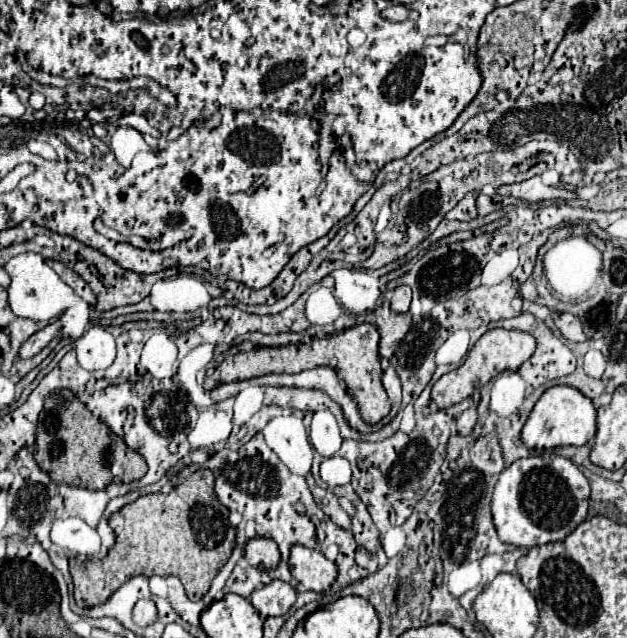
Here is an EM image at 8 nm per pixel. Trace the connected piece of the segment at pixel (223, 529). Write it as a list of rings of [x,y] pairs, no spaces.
[[[198,469],[174,487],[168,495],[152,493],[122,507],[110,517],[110,527],[116,531],[116,545],[104,559],[70,561],[74,579],[74,599],[78,607],[96,607],[104,603],[122,583],[134,575],[176,575],[186,595],[200,601],[224,565],[224,559],[236,545],[236,529],[228,521],[228,509],[216,499],[214,475],[208,469]]]

